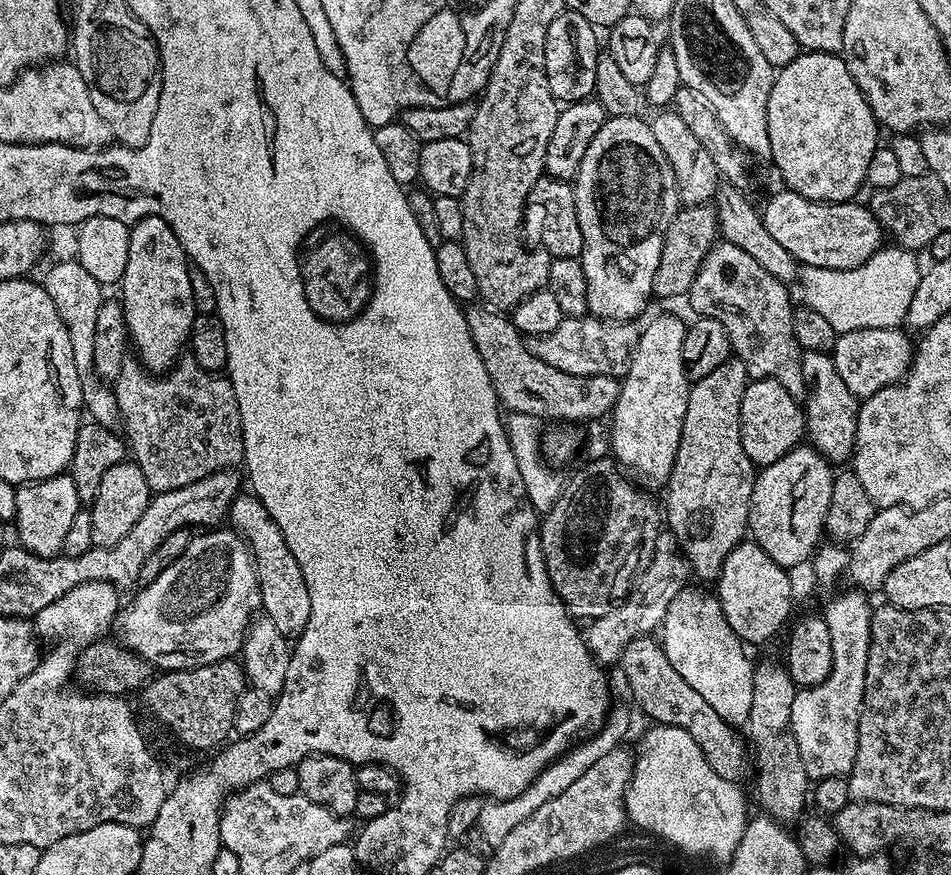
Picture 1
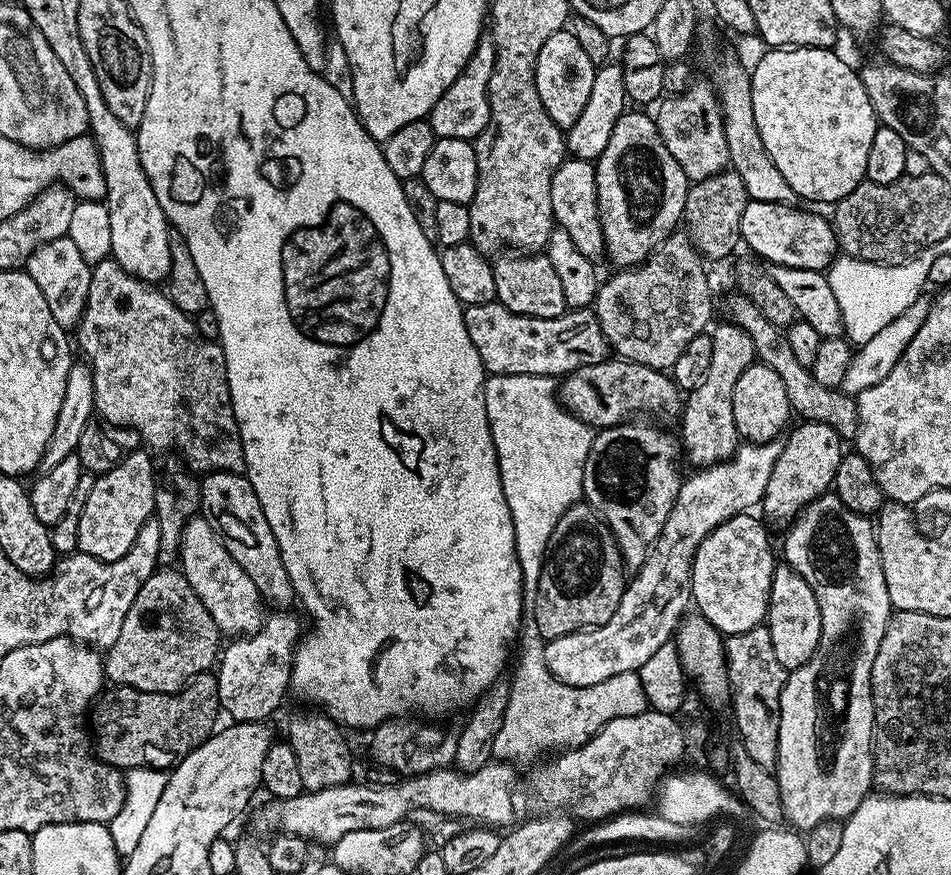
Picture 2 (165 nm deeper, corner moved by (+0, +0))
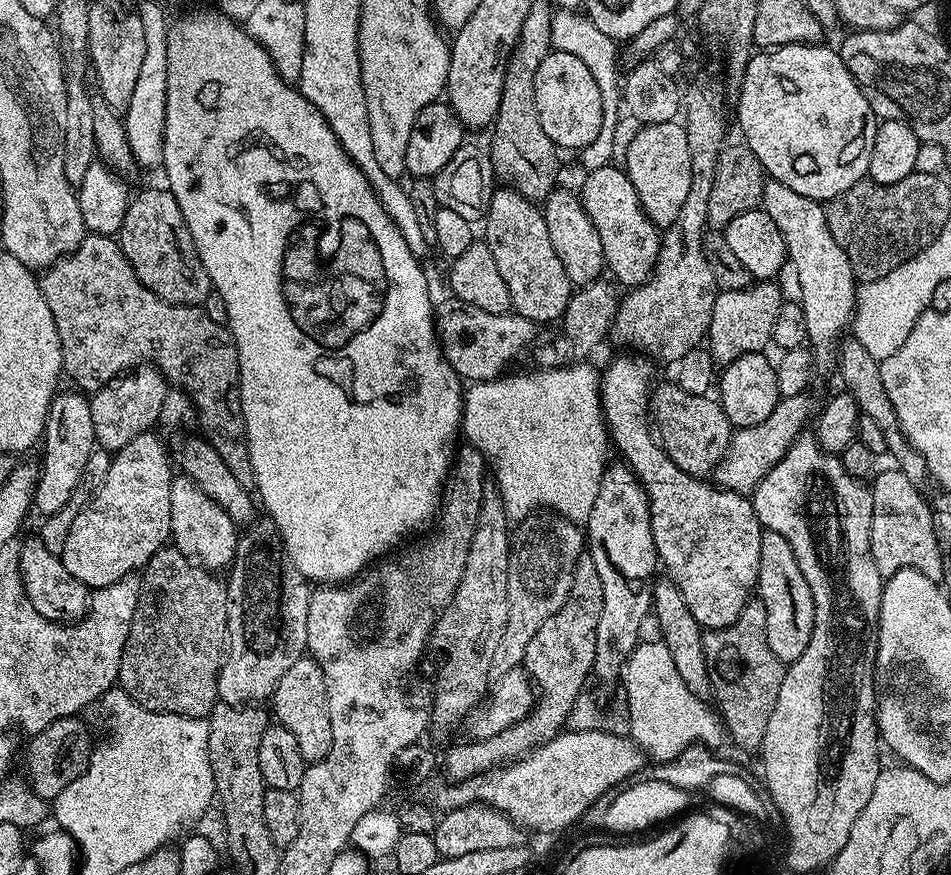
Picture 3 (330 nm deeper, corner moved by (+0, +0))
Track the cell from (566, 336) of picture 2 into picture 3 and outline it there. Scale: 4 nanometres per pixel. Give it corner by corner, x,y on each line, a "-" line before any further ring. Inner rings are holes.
447,298
435,305
436,337
440,340
440,350
446,362
459,374
461,381
475,382
497,380
509,371
508,368
533,343
531,320
513,314
511,311
502,314
486,314
470,302

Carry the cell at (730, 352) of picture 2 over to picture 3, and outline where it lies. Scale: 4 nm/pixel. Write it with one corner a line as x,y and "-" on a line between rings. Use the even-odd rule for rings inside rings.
753,282
742,290
717,291
706,337
706,347
717,365
734,362
742,358
742,354
764,352
772,344
774,322
782,303
780,292
774,285
772,282

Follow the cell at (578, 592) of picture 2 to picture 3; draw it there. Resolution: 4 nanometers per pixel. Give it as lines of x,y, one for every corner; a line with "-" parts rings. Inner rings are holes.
581,558
576,561
574,570
574,582
572,583
572,594
567,602
546,622
542,622
542,630
530,638
530,646
526,646
524,663
522,665
528,673
533,685
538,689
538,695
532,709
514,726
502,730
502,734
494,734
494,738
486,738
468,744
456,744
448,752
448,757
442,760
444,768
448,771
449,781
459,782
468,780
472,776
480,776
484,772
489,772
492,768
502,768
505,764
512,764
515,760
521,760
523,756
535,748
541,748
546,742
550,742
555,736
559,736
565,731
569,723
569,716
575,702
585,691
584,683
588,676
593,675
592,667
596,661
596,631
598,630
598,618
602,618
602,578
598,578
598,569
590,558

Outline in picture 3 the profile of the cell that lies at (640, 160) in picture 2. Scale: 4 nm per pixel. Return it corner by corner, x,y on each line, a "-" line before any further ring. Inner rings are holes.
679,119
645,124
639,131
624,152
622,167
634,184
644,213
663,230
678,218
678,210
682,210
682,202
686,202
686,194
690,194
690,146

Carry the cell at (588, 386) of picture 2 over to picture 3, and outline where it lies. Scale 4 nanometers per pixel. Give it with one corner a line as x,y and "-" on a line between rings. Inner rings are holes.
674,382
655,385
654,428
668,456
688,476
708,478
715,473
720,460
726,454
733,427
722,410
719,399
711,395
686,394

